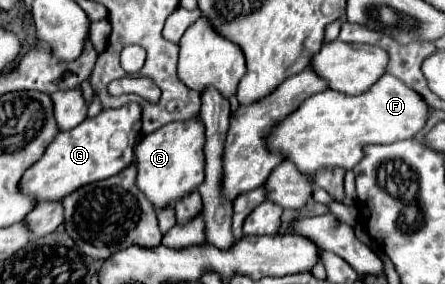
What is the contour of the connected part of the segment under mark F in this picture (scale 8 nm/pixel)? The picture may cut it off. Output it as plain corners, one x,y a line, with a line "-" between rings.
385,74
381,76
381,80
377,80
377,84
373,84
367,92
359,96
343,96
333,90
313,94
295,112
291,112
273,126
271,134
265,138
265,146
269,152
281,154
283,160
293,162
297,170
313,182
317,172
321,172
323,168
353,170
353,166
363,158
363,146
367,144
391,144
397,140
413,138
425,126
425,120
427,120
425,100
417,92
407,88
399,78

